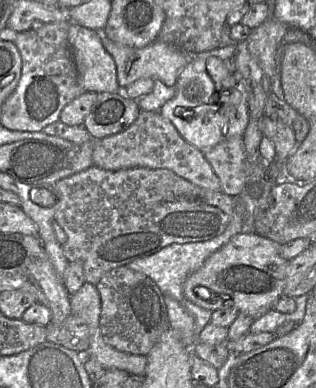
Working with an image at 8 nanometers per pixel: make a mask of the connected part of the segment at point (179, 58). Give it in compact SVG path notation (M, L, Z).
M103 30L100 31L100 37L104 48L115 61L118 84L123 92L130 84L142 78L161 80L167 86L175 86L190 58L189 54L179 48L159 40L144 47L135 48L110 40Z

